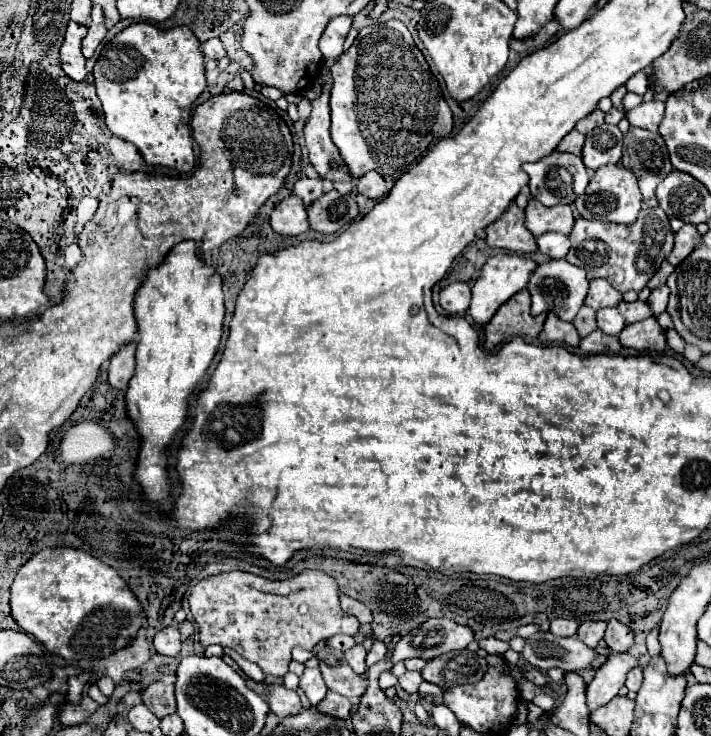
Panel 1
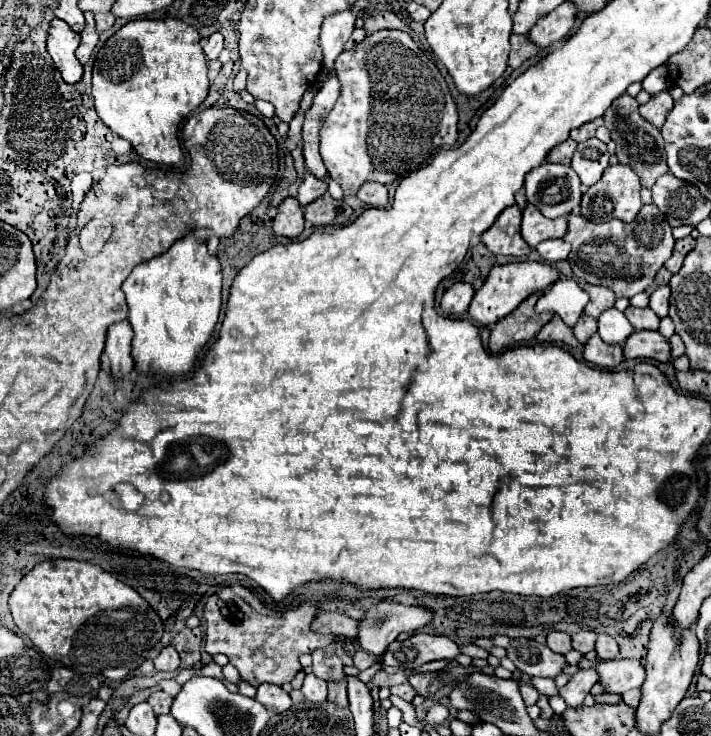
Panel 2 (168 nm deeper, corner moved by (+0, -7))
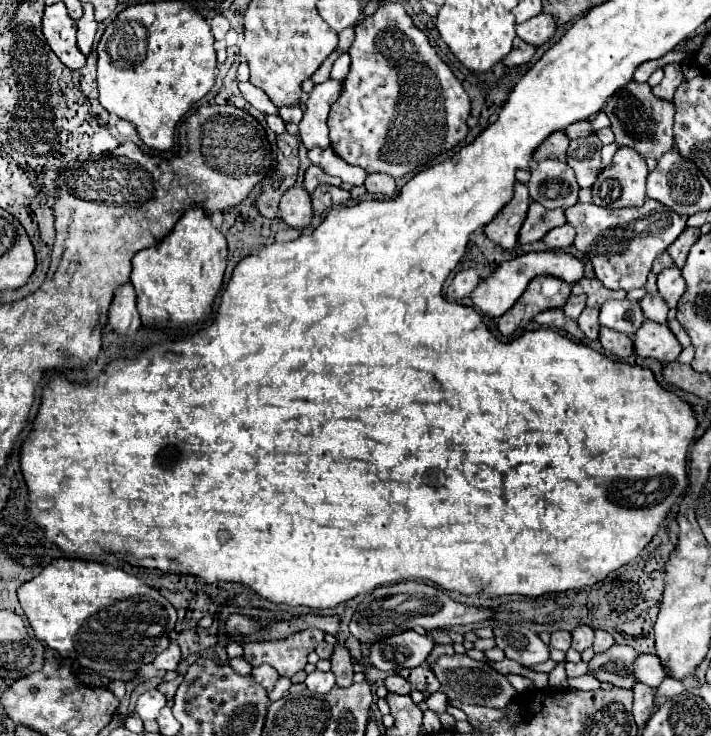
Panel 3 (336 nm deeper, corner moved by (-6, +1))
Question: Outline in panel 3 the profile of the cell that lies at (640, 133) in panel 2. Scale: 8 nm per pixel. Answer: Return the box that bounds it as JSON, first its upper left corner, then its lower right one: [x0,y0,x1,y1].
[604,81,676,159]

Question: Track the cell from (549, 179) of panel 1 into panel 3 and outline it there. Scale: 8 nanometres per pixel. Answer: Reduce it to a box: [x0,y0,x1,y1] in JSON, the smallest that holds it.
[528,159,578,209]

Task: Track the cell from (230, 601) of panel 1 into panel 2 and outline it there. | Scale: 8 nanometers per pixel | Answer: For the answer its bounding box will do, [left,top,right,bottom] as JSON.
[204,589,336,687]

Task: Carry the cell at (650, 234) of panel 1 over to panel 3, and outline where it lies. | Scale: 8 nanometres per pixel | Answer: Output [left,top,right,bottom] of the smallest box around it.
[564,199,686,289]

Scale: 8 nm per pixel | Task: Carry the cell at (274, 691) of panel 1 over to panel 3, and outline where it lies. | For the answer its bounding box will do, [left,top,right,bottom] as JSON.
[252,665,278,691]

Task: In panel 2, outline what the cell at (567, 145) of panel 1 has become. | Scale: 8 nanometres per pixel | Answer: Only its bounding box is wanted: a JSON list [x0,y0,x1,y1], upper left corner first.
[546,139,576,165]

